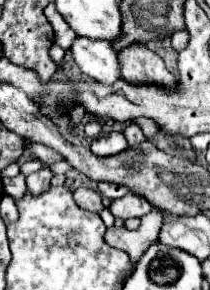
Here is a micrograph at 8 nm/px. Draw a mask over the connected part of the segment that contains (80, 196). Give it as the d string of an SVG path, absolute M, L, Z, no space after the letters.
M78 188L74 192L74 200L80 208L84 210L90 210L90 212L102 212L104 210L104 202L102 202L102 196L94 190L88 190L88 188Z

